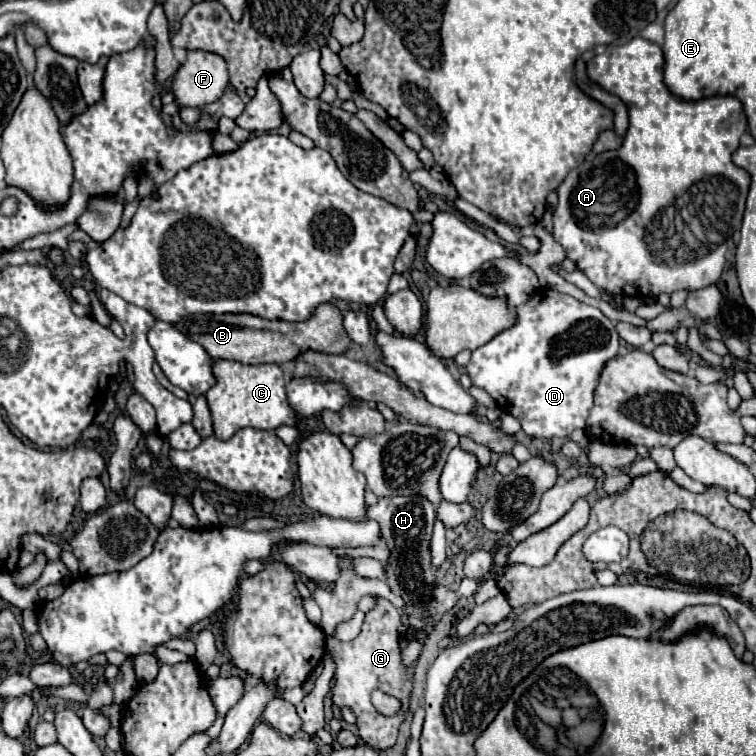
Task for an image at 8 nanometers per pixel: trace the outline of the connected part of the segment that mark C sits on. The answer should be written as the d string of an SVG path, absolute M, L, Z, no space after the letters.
M218 361L214 365L218 383L206 393L212 419L214 435L218 439L230 439L242 427L254 429L278 429L280 425L298 425L296 411L288 405L284 375L278 365L244 365L238 361Z

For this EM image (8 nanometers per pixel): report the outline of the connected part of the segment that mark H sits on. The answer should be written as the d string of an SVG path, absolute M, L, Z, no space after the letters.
M408 495L408 497L384 497L376 505L368 507L368 519L374 519L382 527L384 543L388 543L392 557L388 563L388 583L390 587L406 599L404 623L410 627L426 627L428 631L438 623L444 611L452 609L458 601L456 591L448 591L444 585L434 583L436 575L432 573L430 563L430 539L432 539L432 525L434 525L434 505L422 495Z

